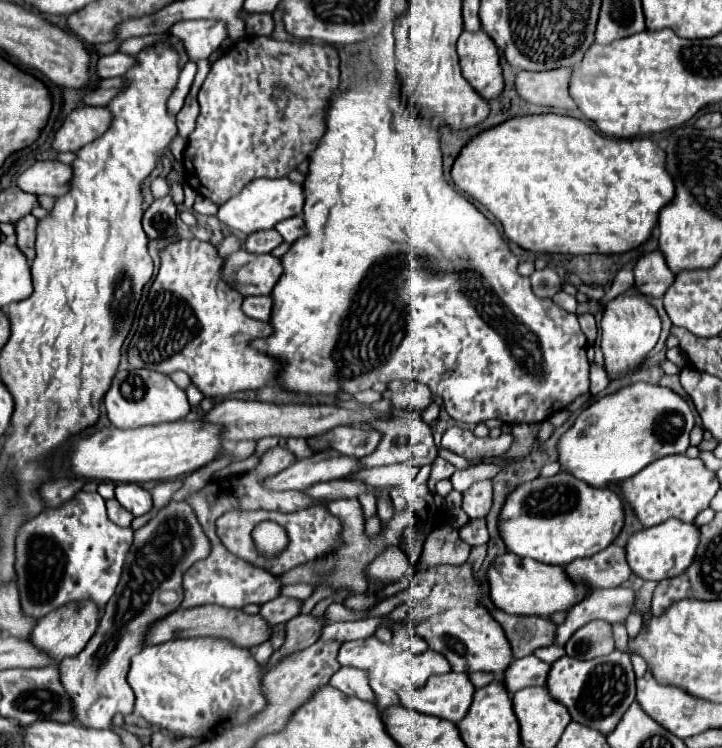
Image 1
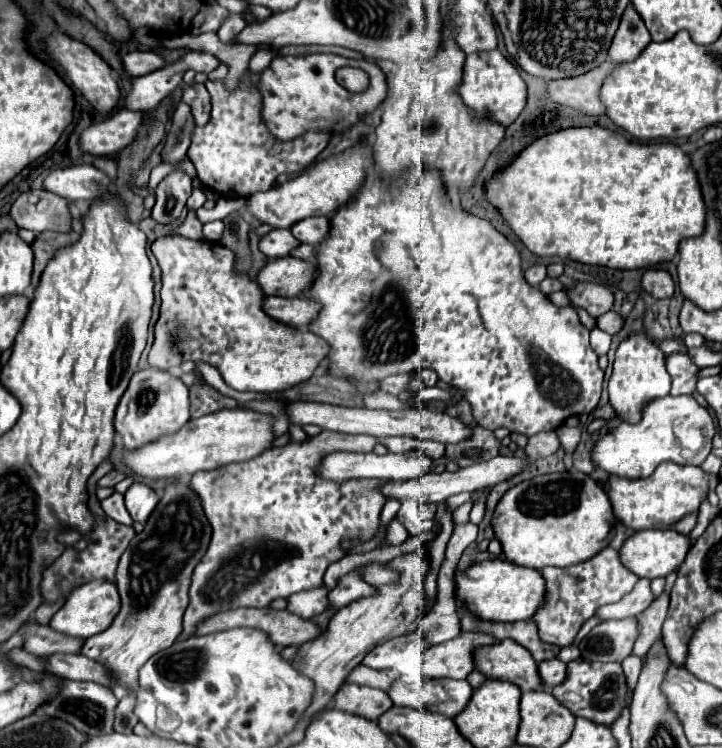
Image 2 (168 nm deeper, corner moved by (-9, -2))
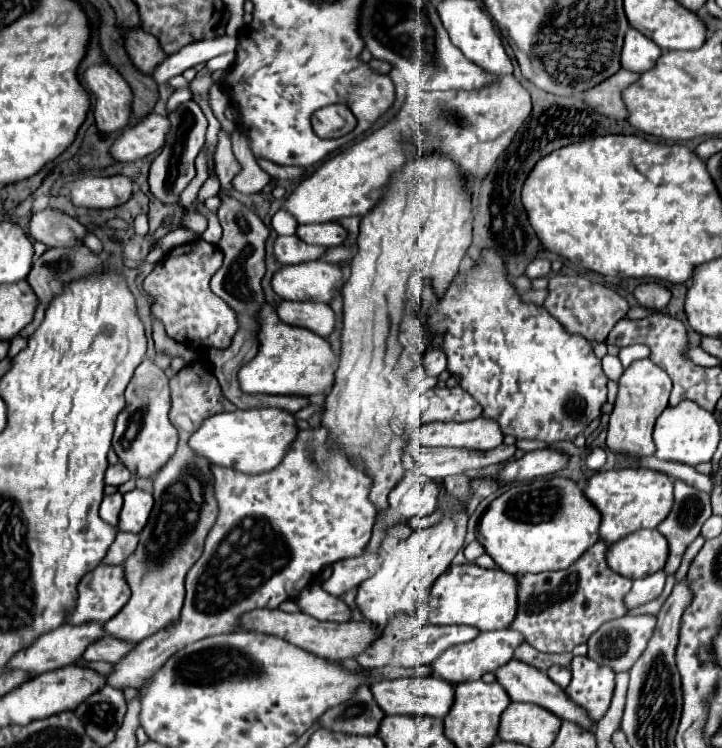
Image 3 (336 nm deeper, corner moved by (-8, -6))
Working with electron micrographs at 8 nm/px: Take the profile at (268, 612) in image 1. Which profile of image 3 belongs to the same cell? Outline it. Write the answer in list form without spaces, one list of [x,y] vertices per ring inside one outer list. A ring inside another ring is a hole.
[[[313,582],[311,586],[307,586],[299,594],[297,604],[305,614],[317,620],[331,620],[331,622],[351,620],[351,608],[341,598],[327,594],[319,582]]]

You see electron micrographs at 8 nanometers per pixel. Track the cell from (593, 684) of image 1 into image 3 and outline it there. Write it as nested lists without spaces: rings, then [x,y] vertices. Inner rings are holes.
[[[575,656],[571,660],[573,680],[567,686],[567,694],[573,702],[583,706],[593,720],[601,720],[607,712],[613,690],[615,690],[615,672],[609,666],[597,666],[587,656]]]

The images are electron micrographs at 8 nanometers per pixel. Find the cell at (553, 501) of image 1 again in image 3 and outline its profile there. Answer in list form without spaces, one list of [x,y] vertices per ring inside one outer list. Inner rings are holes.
[[[539,478],[539,480],[533,480],[533,482],[521,482],[521,484],[515,484],[511,486],[507,492],[503,492],[499,498],[495,498],[487,512],[481,516],[479,520],[479,526],[477,526],[477,542],[485,548],[485,552],[495,560],[495,564],[503,570],[503,572],[509,572],[513,576],[519,576],[519,574],[527,574],[527,572],[533,572],[533,574],[539,574],[539,572],[547,572],[547,570],[563,570],[563,568],[569,568],[585,550],[589,550],[597,540],[599,540],[599,524],[601,524],[601,514],[597,512],[597,508],[583,496],[581,488],[569,480],[569,478]]]

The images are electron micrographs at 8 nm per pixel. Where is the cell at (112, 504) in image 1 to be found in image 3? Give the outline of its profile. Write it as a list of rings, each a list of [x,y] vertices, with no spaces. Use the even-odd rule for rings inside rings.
[[[119,492],[111,494],[111,496],[103,496],[103,502],[101,502],[101,518],[113,526],[117,526],[119,522],[119,512],[121,512],[121,506],[123,506],[123,496]]]

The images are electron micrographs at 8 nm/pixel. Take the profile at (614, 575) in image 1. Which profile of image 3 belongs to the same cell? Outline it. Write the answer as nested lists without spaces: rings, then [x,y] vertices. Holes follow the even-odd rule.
[[[595,542],[565,570],[517,576],[517,618],[511,622],[511,628],[519,630],[535,650],[555,654],[571,652],[575,646],[585,644],[603,622],[625,616],[627,606],[623,598],[631,590],[631,580],[609,570],[605,552],[605,542]]]

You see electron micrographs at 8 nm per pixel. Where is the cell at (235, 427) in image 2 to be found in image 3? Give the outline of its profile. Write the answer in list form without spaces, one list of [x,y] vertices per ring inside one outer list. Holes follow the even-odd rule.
[[[279,408],[235,410],[207,418],[203,426],[191,436],[191,448],[199,456],[207,456],[213,464],[235,468],[247,474],[261,474],[273,470],[285,458],[297,434],[299,434],[297,420],[287,410]]]

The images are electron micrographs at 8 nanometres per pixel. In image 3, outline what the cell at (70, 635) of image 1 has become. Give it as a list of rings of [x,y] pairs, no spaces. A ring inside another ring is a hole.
[[[101,564],[93,572],[85,574],[79,582],[79,596],[75,610],[69,614],[67,624],[107,622],[129,600],[129,584],[123,574],[123,566]]]

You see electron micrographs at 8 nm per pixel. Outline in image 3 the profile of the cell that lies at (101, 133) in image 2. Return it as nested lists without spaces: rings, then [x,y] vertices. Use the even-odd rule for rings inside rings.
[[[149,114],[143,122],[135,124],[135,126],[129,126],[125,128],[117,140],[113,142],[111,146],[111,154],[115,160],[119,162],[133,162],[133,160],[141,160],[157,150],[161,150],[161,146],[165,144],[165,134],[169,132],[169,118],[167,116],[161,116],[161,114]]]

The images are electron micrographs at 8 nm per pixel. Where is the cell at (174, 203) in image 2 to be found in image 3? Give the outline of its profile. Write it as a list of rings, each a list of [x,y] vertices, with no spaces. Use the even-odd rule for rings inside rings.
[[[189,100],[189,102],[181,104],[175,112],[171,112],[169,120],[171,120],[171,132],[167,134],[167,142],[165,142],[163,150],[151,164],[149,186],[151,186],[151,194],[157,200],[161,200],[165,204],[177,204],[185,186],[195,178],[195,158],[205,144],[207,118],[201,112],[201,108],[193,100]]]

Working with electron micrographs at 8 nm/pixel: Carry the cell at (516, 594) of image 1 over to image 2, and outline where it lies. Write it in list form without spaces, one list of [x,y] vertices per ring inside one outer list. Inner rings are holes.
[[[484,560],[456,574],[456,590],[458,598],[462,598],[476,616],[496,622],[516,622],[530,620],[536,614],[546,592],[546,580],[542,580],[540,570],[534,568],[524,568],[508,560]]]

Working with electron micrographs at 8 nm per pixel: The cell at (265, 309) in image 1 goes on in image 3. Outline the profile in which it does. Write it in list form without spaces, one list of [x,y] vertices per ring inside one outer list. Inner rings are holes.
[[[285,300],[279,304],[277,314],[283,322],[307,328],[323,338],[331,336],[331,332],[337,328],[335,312],[331,310],[329,304],[321,304],[321,302],[289,302],[289,300]]]

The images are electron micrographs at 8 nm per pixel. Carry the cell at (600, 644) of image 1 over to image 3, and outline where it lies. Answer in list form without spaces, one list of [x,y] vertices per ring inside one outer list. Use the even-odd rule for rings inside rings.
[[[643,614],[643,616],[623,616],[623,618],[617,618],[617,620],[611,620],[611,622],[605,622],[591,638],[589,638],[589,658],[595,660],[597,664],[603,664],[603,666],[609,666],[611,670],[615,672],[623,672],[623,670],[629,670],[637,658],[643,654],[649,638],[653,636],[653,630],[655,630],[655,622],[657,618],[653,614]]]

